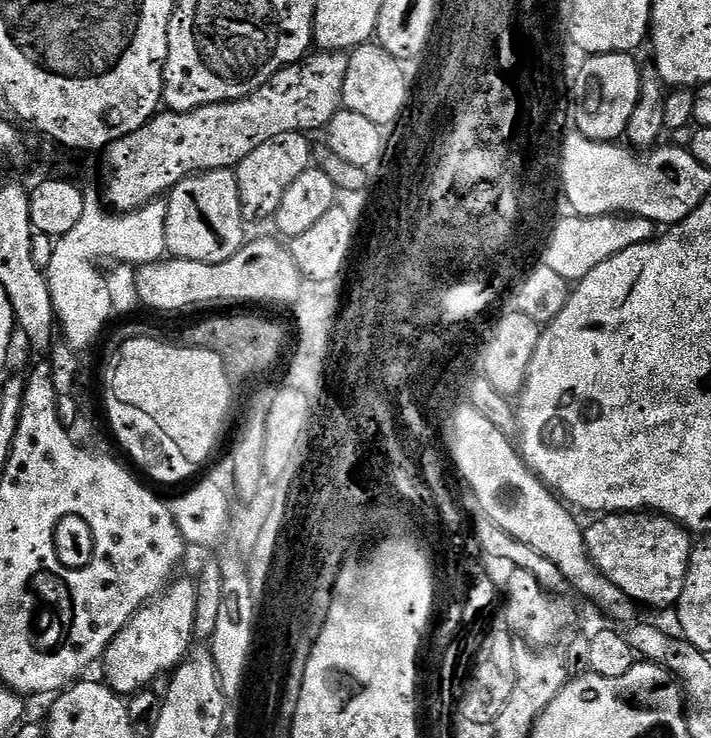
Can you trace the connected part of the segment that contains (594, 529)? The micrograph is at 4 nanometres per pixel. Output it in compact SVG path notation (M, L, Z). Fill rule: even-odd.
M647 511L601 515L600 521L584 532L588 555L592 557L592 563L600 569L600 573L614 582L614 586L621 588L631 600L635 600L637 605L649 604L652 608L671 609L680 601L693 543L688 529L680 527L667 516L649 514Z

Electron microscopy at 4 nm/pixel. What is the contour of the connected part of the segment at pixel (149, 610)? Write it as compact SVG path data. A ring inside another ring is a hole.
M191 579L178 580L169 583L160 595L153 596L135 612L103 654L103 683L125 698L152 686L163 672L171 673L193 647L196 585Z

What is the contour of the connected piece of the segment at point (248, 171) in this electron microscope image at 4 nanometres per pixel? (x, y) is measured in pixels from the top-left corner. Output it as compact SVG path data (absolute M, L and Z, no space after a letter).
M303 132L278 134L278 138L270 138L258 146L258 150L250 150L246 158L237 164L234 171L238 182L238 198L242 204L245 221L264 220L275 217L278 206L286 190L298 174L302 174L313 163L312 148L308 145L309 137Z

